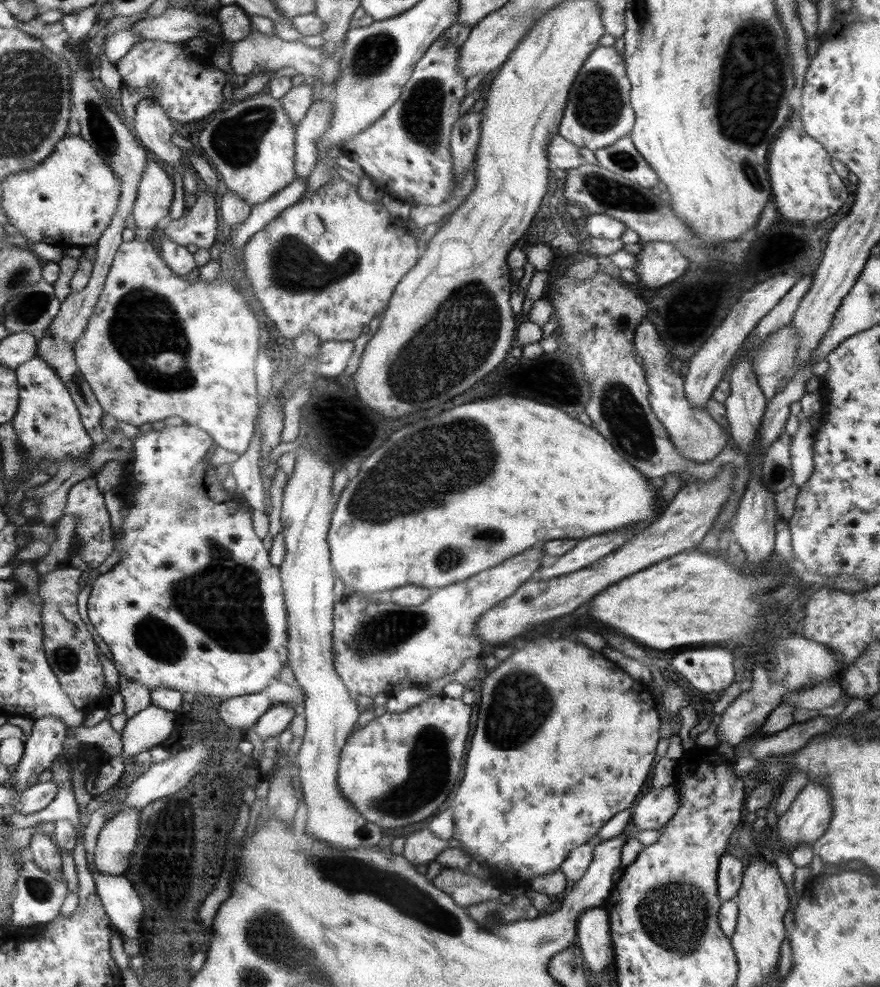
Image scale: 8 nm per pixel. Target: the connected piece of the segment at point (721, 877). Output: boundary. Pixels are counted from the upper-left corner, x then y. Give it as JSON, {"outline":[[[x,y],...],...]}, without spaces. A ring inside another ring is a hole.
{"outline":[[[729,853],[723,854],[717,874],[717,889],[721,902],[735,899],[742,884],[744,869],[744,864],[738,857]]]}

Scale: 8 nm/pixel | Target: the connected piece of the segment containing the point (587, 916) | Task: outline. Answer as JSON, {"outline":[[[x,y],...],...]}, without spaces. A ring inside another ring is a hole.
{"outline":[[[600,906],[584,910],[577,920],[577,934],[580,936],[580,955],[588,962],[590,970],[608,970],[614,954],[607,909]]]}

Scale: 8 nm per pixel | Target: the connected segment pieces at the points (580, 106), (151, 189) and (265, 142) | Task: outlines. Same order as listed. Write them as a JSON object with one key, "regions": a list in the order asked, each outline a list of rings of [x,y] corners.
{"regions":[[[[598,45],[584,61],[568,94],[568,103],[559,124],[559,136],[596,151],[612,146],[620,138],[629,137],[635,125],[631,106],[631,83],[626,75],[623,56],[614,46]]],[[[153,157],[147,160],[133,204],[133,220],[137,228],[162,226],[169,218],[174,196],[173,180]]],[[[266,90],[214,116],[198,140],[202,156],[216,168],[229,190],[254,206],[267,201],[297,177],[294,134],[295,126],[282,104]]]]}

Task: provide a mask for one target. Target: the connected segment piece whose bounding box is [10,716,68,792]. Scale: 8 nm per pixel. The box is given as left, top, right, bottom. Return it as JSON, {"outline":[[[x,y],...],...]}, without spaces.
{"outline":[[[58,716],[33,719],[33,729],[24,745],[20,762],[12,769],[13,785],[17,792],[24,792],[38,783],[38,776],[51,768],[51,762],[63,753],[67,728]]]}

